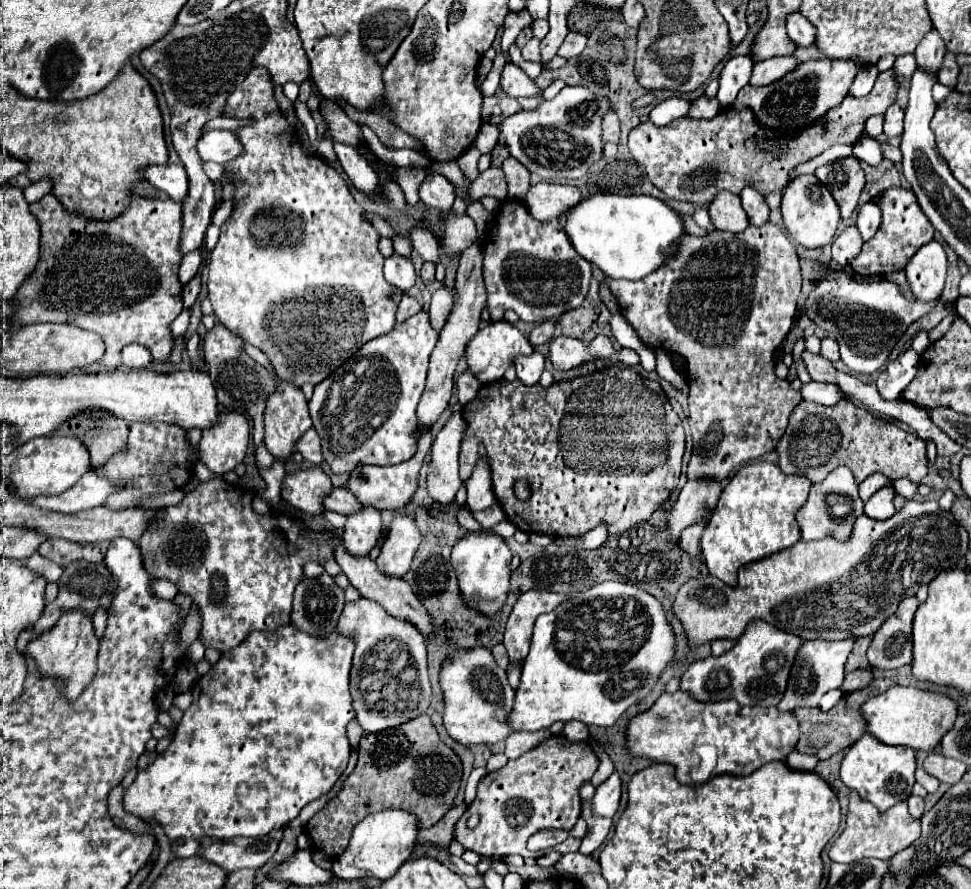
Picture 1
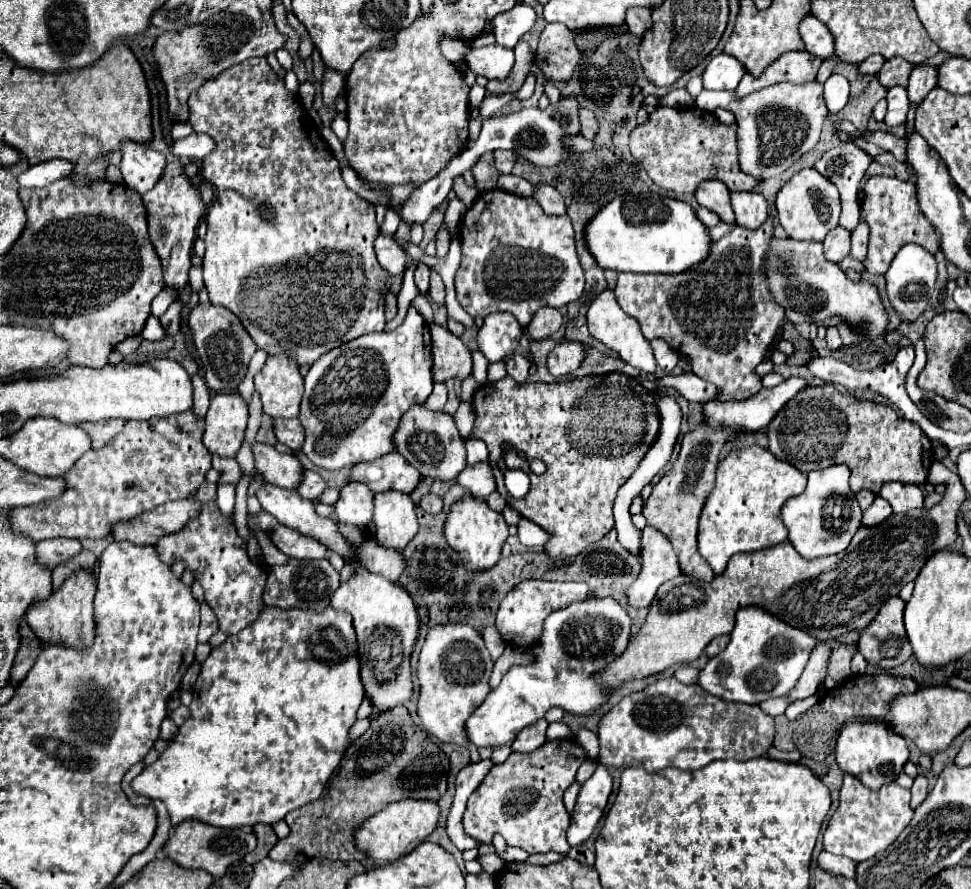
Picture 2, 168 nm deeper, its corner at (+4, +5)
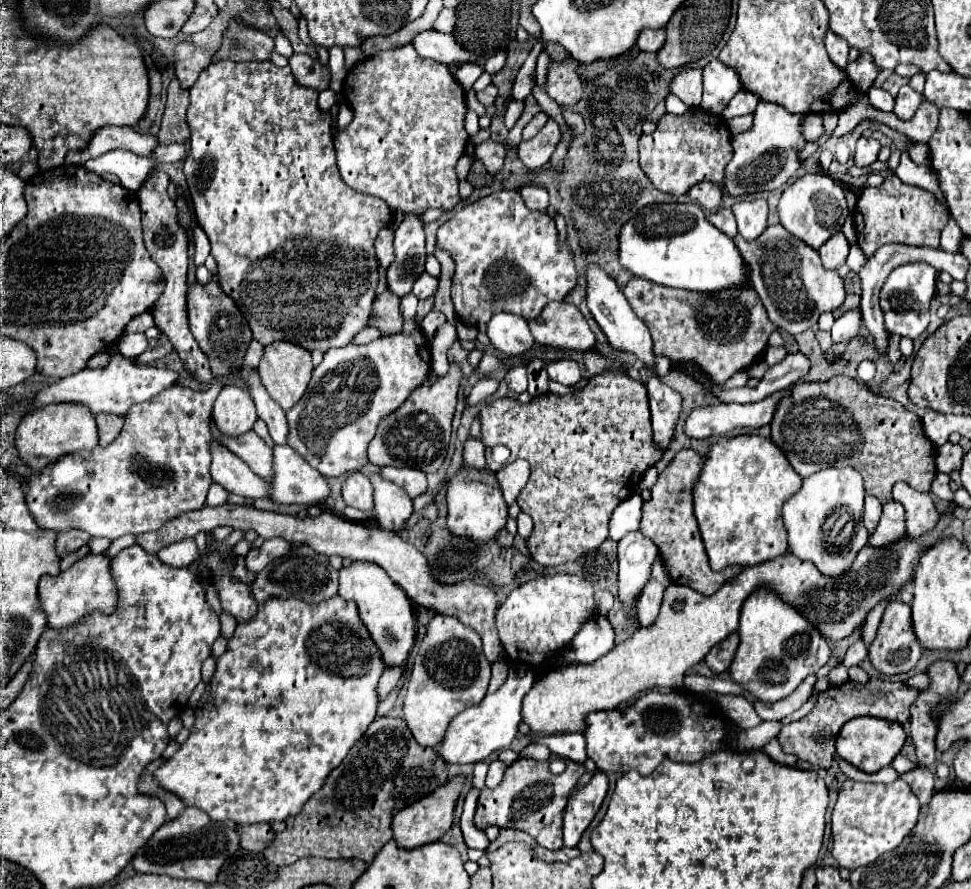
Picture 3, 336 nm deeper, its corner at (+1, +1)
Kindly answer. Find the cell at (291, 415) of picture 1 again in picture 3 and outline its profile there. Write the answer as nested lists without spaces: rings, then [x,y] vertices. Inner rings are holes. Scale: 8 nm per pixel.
[[[277,341],[265,347],[265,355],[259,363],[259,379],[263,383],[263,387],[267,389],[267,393],[271,395],[271,399],[275,403],[281,405],[283,411],[291,409],[305,393],[311,371],[313,371],[313,363],[311,363],[311,353],[299,345],[287,343],[287,341]]]

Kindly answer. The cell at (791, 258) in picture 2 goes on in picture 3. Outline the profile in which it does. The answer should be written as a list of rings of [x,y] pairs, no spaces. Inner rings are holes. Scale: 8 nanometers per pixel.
[[[781,225],[767,227],[765,233],[761,233],[755,241],[745,241],[739,233],[733,241],[751,269],[753,287],[759,293],[759,299],[765,305],[769,319],[775,321],[779,329],[785,329],[791,335],[803,333],[813,327],[813,323],[817,323],[817,317],[821,313],[835,311],[843,305],[843,277],[837,271],[825,269],[821,265],[819,253],[801,239],[793,237]]]

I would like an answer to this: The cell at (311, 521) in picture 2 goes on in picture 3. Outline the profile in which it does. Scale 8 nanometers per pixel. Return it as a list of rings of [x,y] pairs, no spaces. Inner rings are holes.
[[[219,441],[211,443],[211,477],[215,483],[223,485],[229,493],[249,497],[249,499],[267,499],[267,481],[247,469],[245,461],[235,457]]]

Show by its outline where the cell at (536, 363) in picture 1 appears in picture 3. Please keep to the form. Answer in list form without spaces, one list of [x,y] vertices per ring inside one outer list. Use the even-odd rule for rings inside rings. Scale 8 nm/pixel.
[[[517,365],[517,367],[511,367],[505,375],[505,381],[509,383],[509,387],[515,391],[515,393],[523,393],[527,391],[527,369],[525,365]]]

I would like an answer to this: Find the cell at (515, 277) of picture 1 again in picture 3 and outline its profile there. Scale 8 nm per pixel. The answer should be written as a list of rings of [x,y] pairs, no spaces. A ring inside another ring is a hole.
[[[495,191],[471,205],[465,205],[443,227],[439,227],[437,245],[447,249],[455,259],[451,293],[455,313],[461,321],[473,327],[489,323],[489,319],[501,311],[521,315],[527,321],[535,319],[547,303],[563,301],[567,293],[571,293],[577,285],[573,249],[567,241],[559,245],[559,231],[555,227],[555,221],[547,213],[527,209],[519,191]]]

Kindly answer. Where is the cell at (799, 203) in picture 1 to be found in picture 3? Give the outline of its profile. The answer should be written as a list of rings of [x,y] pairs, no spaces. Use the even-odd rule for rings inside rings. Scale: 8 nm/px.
[[[809,173],[799,177],[793,185],[789,185],[779,199],[779,217],[781,225],[809,247],[819,249],[829,237],[833,237],[841,229],[841,221],[847,215],[847,201],[843,187],[825,173]]]

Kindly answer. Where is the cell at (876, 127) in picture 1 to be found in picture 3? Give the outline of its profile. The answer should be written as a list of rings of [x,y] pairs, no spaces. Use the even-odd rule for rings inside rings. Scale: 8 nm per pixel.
[[[871,87],[867,95],[869,95],[869,101],[875,109],[885,111],[885,113],[893,111],[893,97],[887,91],[883,91],[881,87]]]

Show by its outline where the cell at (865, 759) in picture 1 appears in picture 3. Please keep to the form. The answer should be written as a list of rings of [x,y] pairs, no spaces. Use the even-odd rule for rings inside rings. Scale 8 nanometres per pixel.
[[[857,717],[843,725],[841,733],[837,735],[837,755],[851,763],[853,767],[865,773],[877,773],[879,769],[893,763],[895,755],[901,753],[905,745],[905,731],[899,723],[891,723],[877,717]]]

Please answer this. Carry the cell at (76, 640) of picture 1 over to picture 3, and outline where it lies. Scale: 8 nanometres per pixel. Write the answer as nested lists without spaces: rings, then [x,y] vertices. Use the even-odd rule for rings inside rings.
[[[89,553],[87,557],[79,559],[73,567],[69,567],[65,573],[59,573],[57,577],[49,577],[49,575],[41,577],[39,603],[47,617],[49,629],[67,629],[95,611],[103,615],[111,615],[117,605],[117,593],[109,573],[109,559],[103,553],[99,555]]]

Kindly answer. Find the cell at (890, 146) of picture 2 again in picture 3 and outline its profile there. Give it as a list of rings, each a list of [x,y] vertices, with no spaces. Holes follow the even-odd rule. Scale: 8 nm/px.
[[[913,143],[911,149],[909,149],[909,155],[911,155],[913,163],[917,163],[917,165],[929,163],[929,147],[927,147],[927,143]]]

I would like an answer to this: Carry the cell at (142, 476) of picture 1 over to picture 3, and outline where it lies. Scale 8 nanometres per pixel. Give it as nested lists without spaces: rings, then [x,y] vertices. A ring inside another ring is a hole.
[[[217,379],[209,391],[193,391],[175,385],[173,389],[159,393],[147,403],[133,405],[131,411],[125,415],[123,431],[113,443],[109,443],[107,447],[95,447],[91,451],[67,455],[65,459],[47,465],[47,469],[43,469],[39,475],[33,475],[27,485],[25,503],[37,525],[41,529],[51,529],[57,533],[67,529],[83,529],[91,537],[107,537],[113,541],[127,533],[139,535],[147,531],[157,531],[179,513],[201,509],[213,483],[209,473],[209,445],[213,439],[211,405],[215,403],[215,397],[227,381],[229,379]],[[63,461],[67,467],[63,469],[67,471],[67,479],[63,477],[61,481],[55,481],[53,471],[57,471],[57,465],[61,465]]]

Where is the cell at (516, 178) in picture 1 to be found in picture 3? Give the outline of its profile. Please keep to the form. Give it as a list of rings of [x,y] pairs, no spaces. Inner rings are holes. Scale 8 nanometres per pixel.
[[[491,139],[485,141],[485,143],[481,143],[481,145],[477,145],[477,149],[475,149],[475,157],[485,163],[485,169],[491,175],[497,175],[503,169],[505,155],[507,155],[505,145],[497,143],[497,141],[491,141]]]

